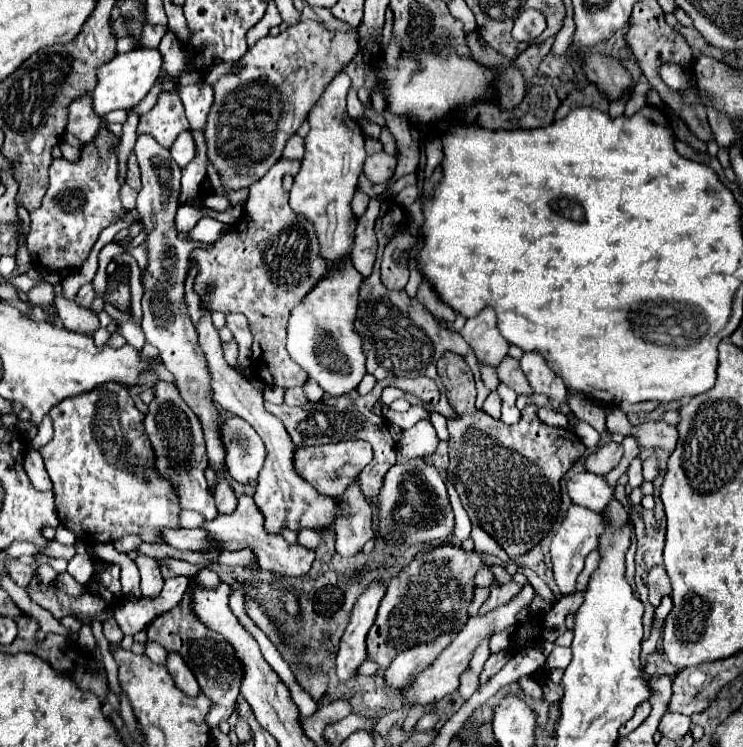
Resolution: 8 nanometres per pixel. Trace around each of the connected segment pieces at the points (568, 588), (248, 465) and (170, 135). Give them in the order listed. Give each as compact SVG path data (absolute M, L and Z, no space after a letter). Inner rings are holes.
M573 504L567 510L567 516L563 518L563 524L559 532L555 534L551 542L551 560L553 560L553 572L555 572L555 582L559 586L559 592L563 596L575 594L575 584L577 576L585 566L585 558L591 550L597 550L597 544L601 540L601 532L605 532L605 518L601 512L593 512L589 508L581 508L579 504Z
M237 416L225 418L221 432L227 448L227 458L225 458L227 474L243 484L255 480L267 456L261 436L255 432L255 428L249 422Z
M177 90L161 92L155 108L143 114L137 124L137 134L149 134L165 148L171 148L175 138L185 130L189 130L189 122Z

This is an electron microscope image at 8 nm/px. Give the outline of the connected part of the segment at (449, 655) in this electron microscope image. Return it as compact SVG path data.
M525 584L525 586L521 588L521 592L515 594L509 602L497 606L495 610L487 612L485 616L469 618L467 624L455 634L453 642L439 654L439 658L437 658L427 670L423 670L423 672L417 676L417 680L415 680L413 686L409 686L407 690L403 690L401 694L407 696L413 704L431 704L431 702L441 700L443 696L455 692L455 690L459 688L459 676L461 676L463 670L469 666L469 662L471 662L471 658L473 658L473 652L475 652L477 646L481 644L481 640L485 640L485 638L489 638L489 636L493 636L493 634L497 634L497 632L503 632L503 630L509 630L509 628L517 628L517 624L519 624L519 622L517 622L517 614L523 612L523 610L527 610L527 608L531 606L531 602L533 602L533 586L531 586L531 584Z

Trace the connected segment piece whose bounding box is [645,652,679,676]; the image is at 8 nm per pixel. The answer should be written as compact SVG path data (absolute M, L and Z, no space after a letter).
M653 652L649 658L647 658L647 668L645 668L647 676L653 676L653 674L669 674L669 676L675 676L679 672L679 668L673 668L669 662L663 660L661 654Z

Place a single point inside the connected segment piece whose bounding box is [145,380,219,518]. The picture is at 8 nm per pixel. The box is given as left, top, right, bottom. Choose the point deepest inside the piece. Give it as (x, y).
(175, 432)

